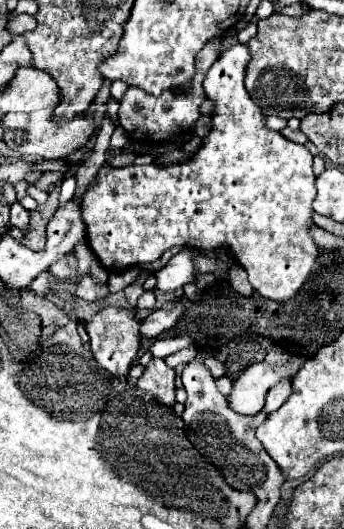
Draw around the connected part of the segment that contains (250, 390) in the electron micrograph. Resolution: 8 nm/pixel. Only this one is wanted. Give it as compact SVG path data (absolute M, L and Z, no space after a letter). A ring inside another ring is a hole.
M290 356L284 366L274 366L274 368L266 366L264 362L252 364L238 376L230 396L226 398L230 410L246 416L256 416L264 406L266 392L282 378L294 376L302 364L304 358L300 356Z

